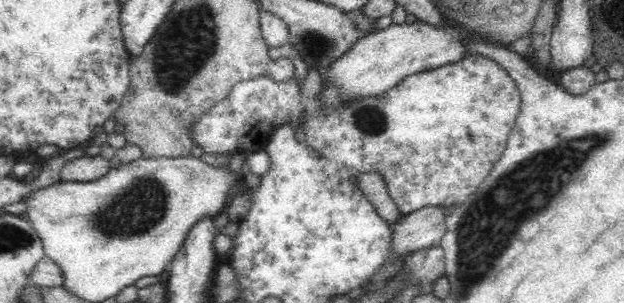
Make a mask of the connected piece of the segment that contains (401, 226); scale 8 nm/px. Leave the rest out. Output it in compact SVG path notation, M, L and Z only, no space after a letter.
M440 204L403 214L396 221L391 259L439 245L446 232L446 219L446 206Z

